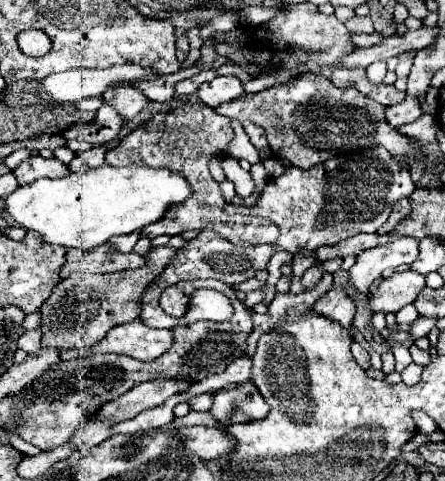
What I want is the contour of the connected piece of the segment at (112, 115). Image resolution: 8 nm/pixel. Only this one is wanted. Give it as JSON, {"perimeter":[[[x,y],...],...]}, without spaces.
{"perimeter":[[[102,105],[98,109],[94,121],[72,125],[62,135],[68,141],[70,139],[82,139],[82,141],[88,141],[92,145],[106,145],[118,137],[122,125],[124,125],[122,117],[110,105]]]}

